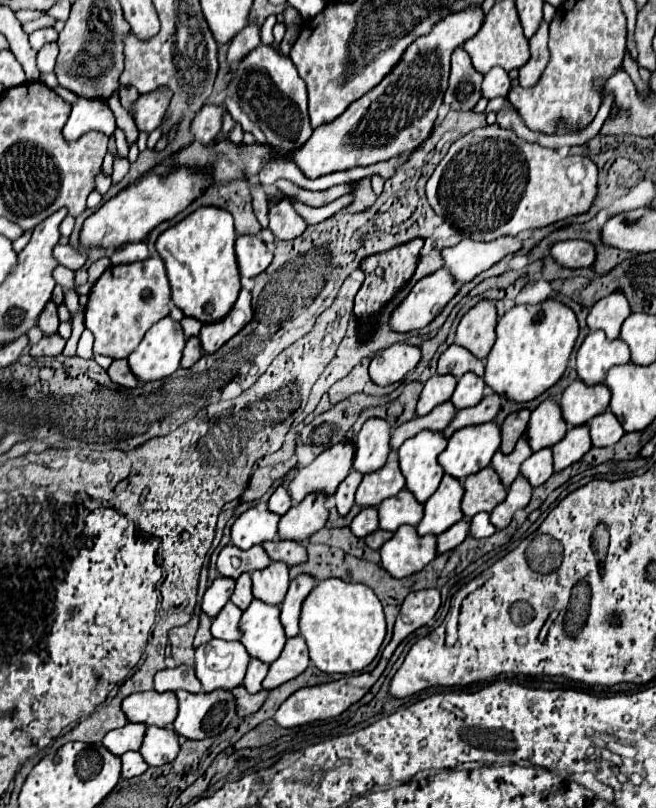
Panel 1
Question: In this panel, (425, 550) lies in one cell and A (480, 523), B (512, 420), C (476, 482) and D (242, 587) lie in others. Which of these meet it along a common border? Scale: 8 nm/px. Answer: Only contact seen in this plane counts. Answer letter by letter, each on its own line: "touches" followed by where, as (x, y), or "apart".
A: apart
B: apart
C: apart
D: apart

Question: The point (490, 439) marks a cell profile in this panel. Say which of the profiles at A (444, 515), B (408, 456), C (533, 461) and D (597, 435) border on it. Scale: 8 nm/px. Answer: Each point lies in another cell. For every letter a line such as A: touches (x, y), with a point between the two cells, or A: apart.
A: touches (452, 476)
B: touches (439, 455)
C: apart
D: apart

